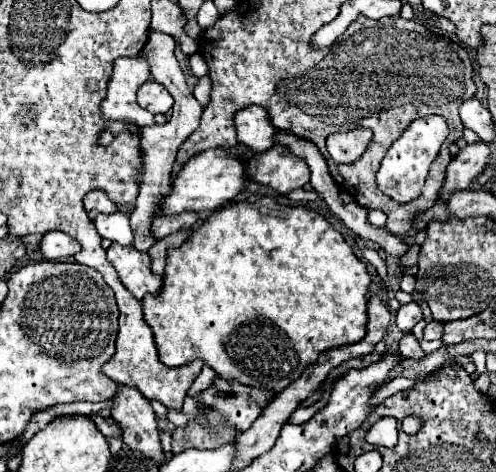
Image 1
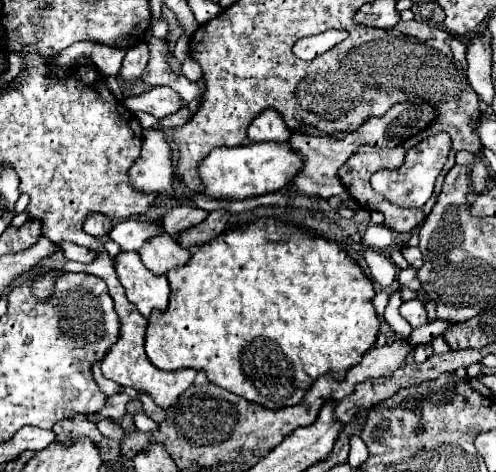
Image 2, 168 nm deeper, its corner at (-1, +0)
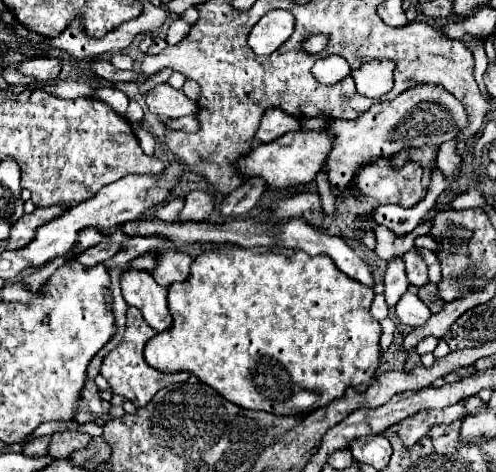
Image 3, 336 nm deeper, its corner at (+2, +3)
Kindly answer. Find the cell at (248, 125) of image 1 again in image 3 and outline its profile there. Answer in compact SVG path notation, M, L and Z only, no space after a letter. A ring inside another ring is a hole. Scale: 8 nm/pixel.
M269 108L261 118L261 124L259 124L255 138L259 142L269 142L269 140L275 140L277 136L283 136L287 132L295 132L299 128L301 126L299 126L297 118L281 112L279 108Z

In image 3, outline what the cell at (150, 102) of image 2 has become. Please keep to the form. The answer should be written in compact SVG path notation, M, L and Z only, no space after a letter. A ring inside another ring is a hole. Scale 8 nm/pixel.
M167 82L151 88L145 100L149 112L157 114L159 118L183 118L197 112L197 102L193 102L183 94L183 90L175 90Z

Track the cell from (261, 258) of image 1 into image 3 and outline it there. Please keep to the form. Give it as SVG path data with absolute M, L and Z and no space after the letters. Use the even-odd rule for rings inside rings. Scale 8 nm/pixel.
M219 244L203 250L193 260L187 280L169 286L173 326L145 344L145 360L161 372L189 370L229 402L243 408L283 416L297 414L291 398L299 390L313 390L327 404L341 398L349 386L365 392L373 380L381 358L381 326L369 314L373 296L369 286L341 274L329 256L309 256L293 248L267 250Z

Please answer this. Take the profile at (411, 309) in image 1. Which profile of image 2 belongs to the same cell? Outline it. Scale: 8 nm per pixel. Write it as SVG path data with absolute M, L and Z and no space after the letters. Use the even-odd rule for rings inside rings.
M420 299L404 301L402 307L400 307L400 315L402 315L412 327L420 327L420 325L426 325L426 323L428 323L426 309L424 309L424 305L422 305Z

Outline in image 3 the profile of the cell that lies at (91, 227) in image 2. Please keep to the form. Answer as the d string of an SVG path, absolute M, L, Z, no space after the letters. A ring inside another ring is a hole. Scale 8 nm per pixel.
M83 228L79 232L79 244L75 248L75 254L81 252L81 248L91 248L93 244L99 244L103 240L103 232L97 228Z

